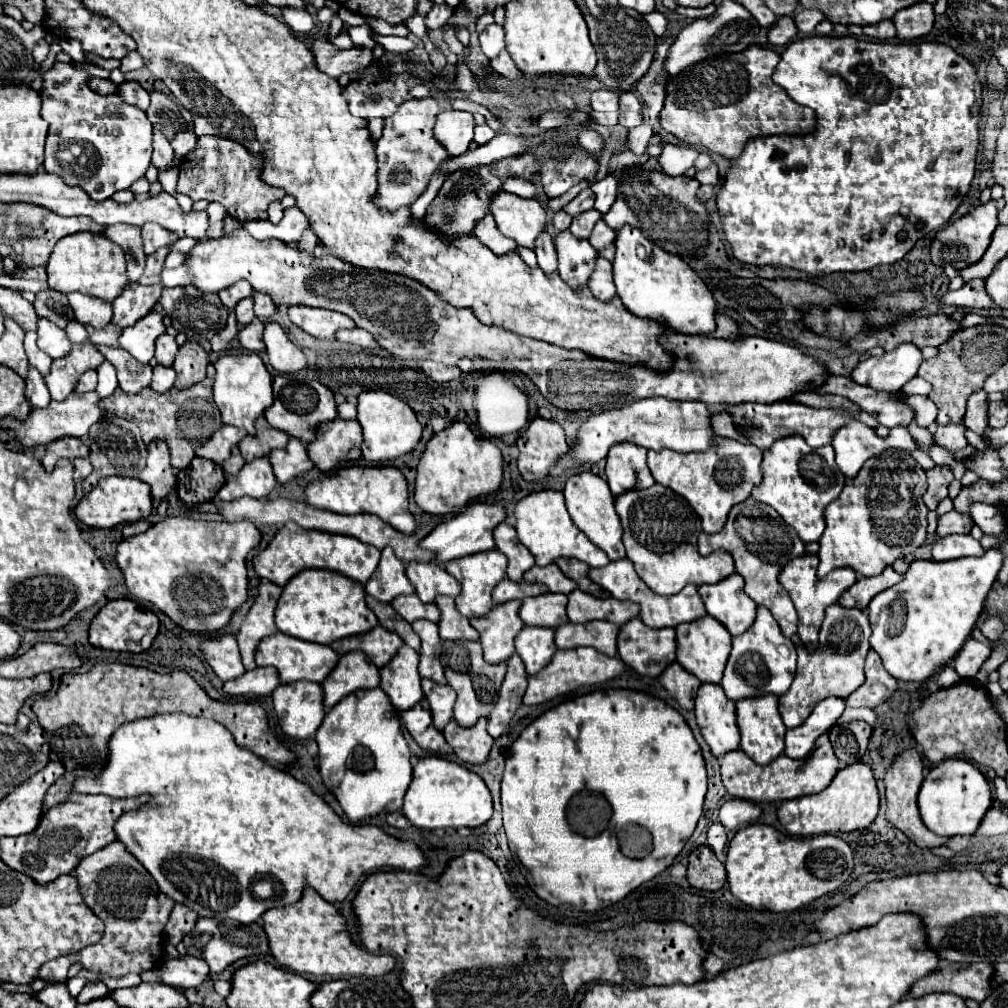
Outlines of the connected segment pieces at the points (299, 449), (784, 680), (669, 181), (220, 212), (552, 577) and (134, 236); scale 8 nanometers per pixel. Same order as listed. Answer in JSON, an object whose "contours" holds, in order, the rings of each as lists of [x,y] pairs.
{"contours":[[[[290,438],[288,446],[282,450],[272,450],[268,458],[274,466],[274,474],[280,484],[290,482],[292,478],[310,472],[314,468],[312,460],[308,458],[306,446],[298,438]]],[[[758,606],[754,624],[744,634],[732,638],[732,644],[734,646],[720,682],[724,694],[732,702],[738,702],[742,698],[760,698],[766,694],[786,694],[796,672],[796,648],[792,640],[784,638],[782,630],[778,630],[778,624],[774,622],[774,616],[770,614],[770,610],[766,610],[766,606]]],[[[632,166],[616,174],[618,178],[618,198],[612,208],[604,214],[604,222],[612,230],[620,230],[624,224],[634,226],[650,238],[656,246],[666,252],[676,252],[680,258],[702,258],[710,238],[710,214],[706,206],[698,200],[700,182],[686,176],[668,176],[658,170],[646,170],[642,166]]],[[[210,202],[206,212],[210,214],[210,224],[212,224],[210,236],[220,238],[220,234],[222,234],[222,216],[226,214],[226,208],[222,204],[218,204],[218,202]]],[[[548,564],[544,568],[534,566],[524,574],[524,580],[530,584],[542,582],[548,586],[550,592],[562,592],[562,594],[570,594],[576,588],[576,582],[570,582],[570,578],[566,578],[556,564]]],[[[128,224],[110,225],[104,234],[122,246],[128,262],[128,278],[130,282],[136,282],[142,274],[146,265],[146,254],[143,249],[141,227]]]]}

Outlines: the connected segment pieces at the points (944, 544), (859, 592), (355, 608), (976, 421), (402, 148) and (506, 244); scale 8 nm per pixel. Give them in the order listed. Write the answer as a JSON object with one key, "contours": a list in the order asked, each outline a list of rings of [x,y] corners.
{"contours":[[[[970,534],[938,538],[934,548],[932,548],[932,556],[938,562],[954,560],[954,558],[964,558],[964,556],[982,556],[982,554],[984,554],[984,548]]],[[[886,568],[882,574],[874,576],[874,578],[858,578],[854,586],[850,586],[838,600],[840,606],[844,608],[858,608],[864,610],[868,606],[868,602],[882,590],[898,584],[902,580],[902,574],[894,572],[892,568]]],[[[304,570],[284,586],[276,606],[276,626],[288,636],[318,644],[332,644],[340,638],[366,634],[378,626],[378,620],[366,606],[364,596],[364,586],[352,578],[340,576],[332,570]]],[[[980,390],[976,392],[974,396],[968,398],[968,404],[966,404],[966,414],[964,414],[964,426],[976,434],[984,434],[984,430],[988,428],[988,422],[986,422],[986,392]]],[[[428,96],[422,100],[404,102],[394,116],[386,118],[382,138],[376,142],[378,156],[378,190],[374,194],[374,204],[388,212],[396,212],[402,206],[412,206],[418,196],[428,188],[428,182],[438,172],[438,168],[452,156],[434,138],[434,118],[440,112],[436,98]]],[[[490,214],[484,216],[482,222],[478,222],[478,226],[474,228],[474,236],[476,236],[484,246],[488,246],[494,254],[498,254],[498,256],[502,256],[502,254],[506,254],[506,252],[514,252],[516,246],[518,246],[512,238],[506,238],[506,236],[498,230],[498,226],[496,226],[496,222],[494,222],[494,218],[492,218]]]]}

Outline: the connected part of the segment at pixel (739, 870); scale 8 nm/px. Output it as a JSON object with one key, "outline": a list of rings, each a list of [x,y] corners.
{"outline":[[[768,824],[740,828],[728,846],[726,872],[730,892],[746,906],[770,912],[792,912],[840,888],[854,868],[852,850],[832,834],[792,838]]]}

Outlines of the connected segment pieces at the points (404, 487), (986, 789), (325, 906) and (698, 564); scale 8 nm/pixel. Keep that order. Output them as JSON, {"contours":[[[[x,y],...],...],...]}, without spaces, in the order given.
{"contours":[[[[348,466],[338,474],[306,488],[310,506],[336,514],[374,514],[404,534],[414,534],[416,522],[408,510],[408,482],[394,466]]],[[[946,760],[940,766],[932,768],[926,780],[922,782],[918,794],[918,808],[922,822],[928,830],[938,836],[972,836],[984,814],[990,810],[992,794],[990,784],[982,776],[982,772],[966,760]]],[[[310,886],[302,892],[302,898],[296,904],[266,910],[266,914],[262,914],[262,922],[270,942],[270,952],[286,970],[318,976],[380,976],[394,966],[394,958],[390,954],[370,954],[368,950],[354,946],[338,910],[330,902],[322,900]]],[[[654,484],[646,490],[628,490],[616,498],[616,514],[624,526],[622,542],[626,556],[634,562],[638,576],[656,594],[672,596],[694,582],[716,584],[734,572],[734,560],[728,552],[714,552],[710,556],[698,554],[696,540],[702,532],[700,518],[686,500],[670,488]]]]}

